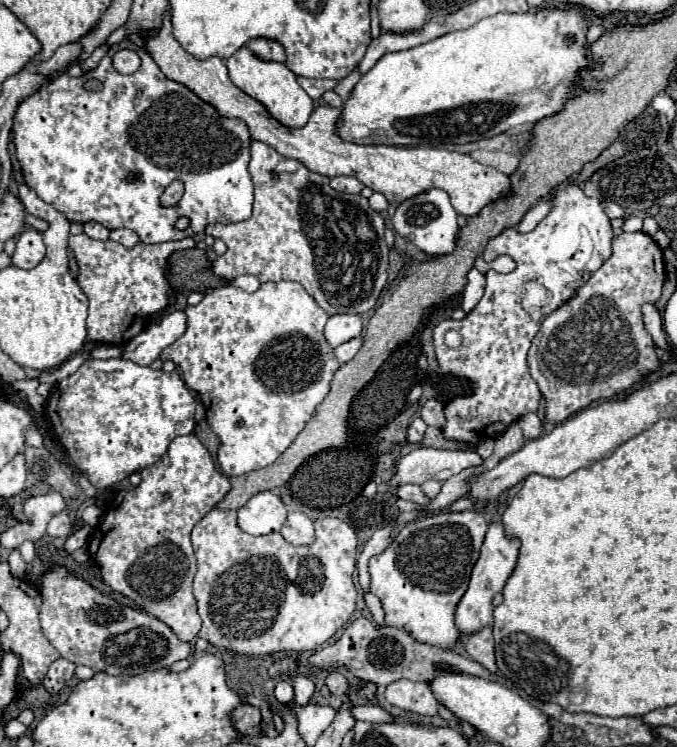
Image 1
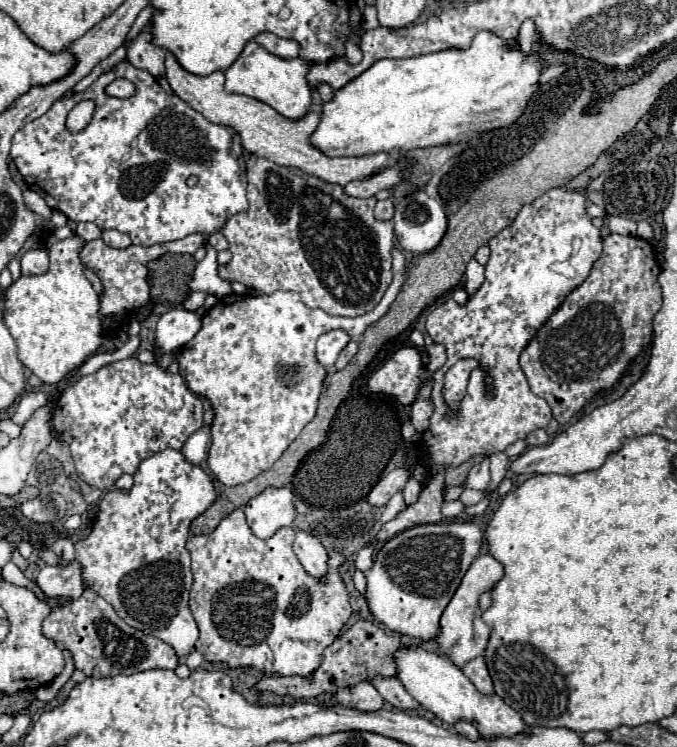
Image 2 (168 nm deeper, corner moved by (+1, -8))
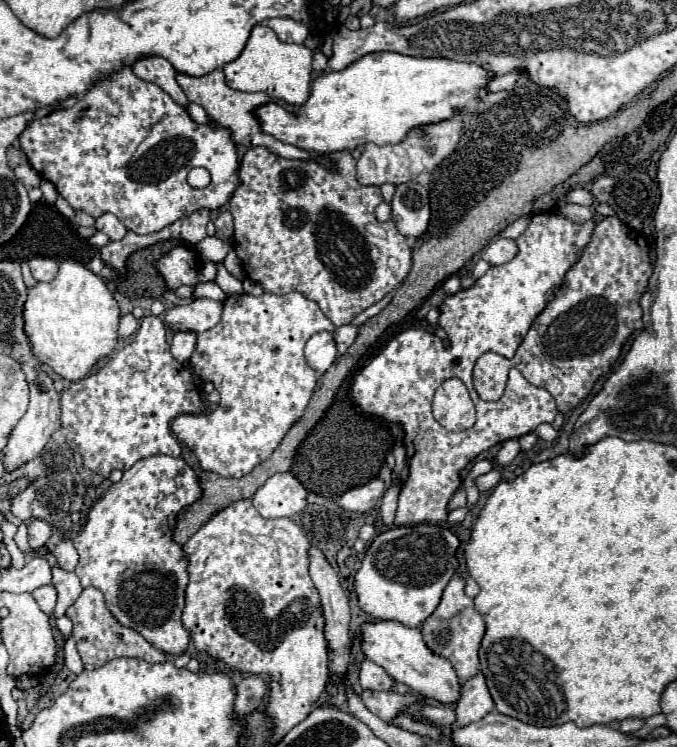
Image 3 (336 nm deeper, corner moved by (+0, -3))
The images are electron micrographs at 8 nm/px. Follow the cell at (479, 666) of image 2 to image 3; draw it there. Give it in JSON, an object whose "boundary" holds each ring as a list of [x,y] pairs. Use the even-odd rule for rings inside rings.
{"boundary":[[[477,673],[473,679],[469,679],[463,689],[461,689],[461,697],[455,705],[455,723],[451,725],[451,729],[459,729],[465,727],[469,723],[475,723],[479,719],[483,719],[487,713],[493,711],[493,699],[489,695],[489,689],[485,685],[485,679],[481,673]]]}

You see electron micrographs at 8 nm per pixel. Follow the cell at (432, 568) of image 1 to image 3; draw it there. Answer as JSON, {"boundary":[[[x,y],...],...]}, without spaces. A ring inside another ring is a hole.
{"boundary":[[[429,523],[393,527],[377,535],[355,573],[353,587],[359,607],[375,619],[393,619],[407,627],[421,627],[437,609],[443,589],[457,573],[457,547],[459,539],[453,531]]]}

